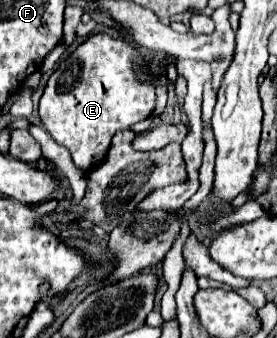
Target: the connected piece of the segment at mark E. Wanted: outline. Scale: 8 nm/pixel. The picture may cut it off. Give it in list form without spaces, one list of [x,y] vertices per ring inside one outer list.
[[[101,32],[93,34],[59,62],[59,68],[49,76],[39,100],[39,118],[51,138],[69,150],[79,170],[87,170],[95,156],[107,152],[115,132],[127,130],[153,114],[157,102],[155,86],[139,82],[133,70],[133,64],[141,60],[143,54],[139,48],[127,44],[123,38]]]

